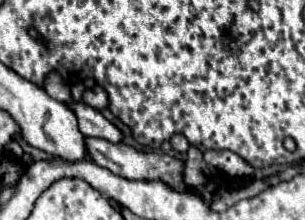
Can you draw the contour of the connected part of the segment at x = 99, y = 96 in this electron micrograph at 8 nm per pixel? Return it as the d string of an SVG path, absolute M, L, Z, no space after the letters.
M96 85L94 89L88 89L88 91L84 93L82 101L84 101L86 105L98 109L98 111L102 111L102 109L108 107L108 95L106 95L106 91L104 91L102 87L98 87L98 85Z

